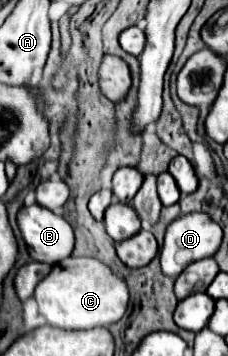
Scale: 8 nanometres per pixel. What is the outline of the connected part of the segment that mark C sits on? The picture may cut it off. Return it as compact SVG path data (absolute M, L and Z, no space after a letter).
M73 256L55 264L51 272L37 284L33 296L39 304L39 314L45 316L47 324L63 328L63 330L85 330L85 328L95 328L95 326L109 326L121 320L129 302L129 292L127 292L125 282L121 282L121 278L117 278L103 262L95 262L95 258L73 258Z

